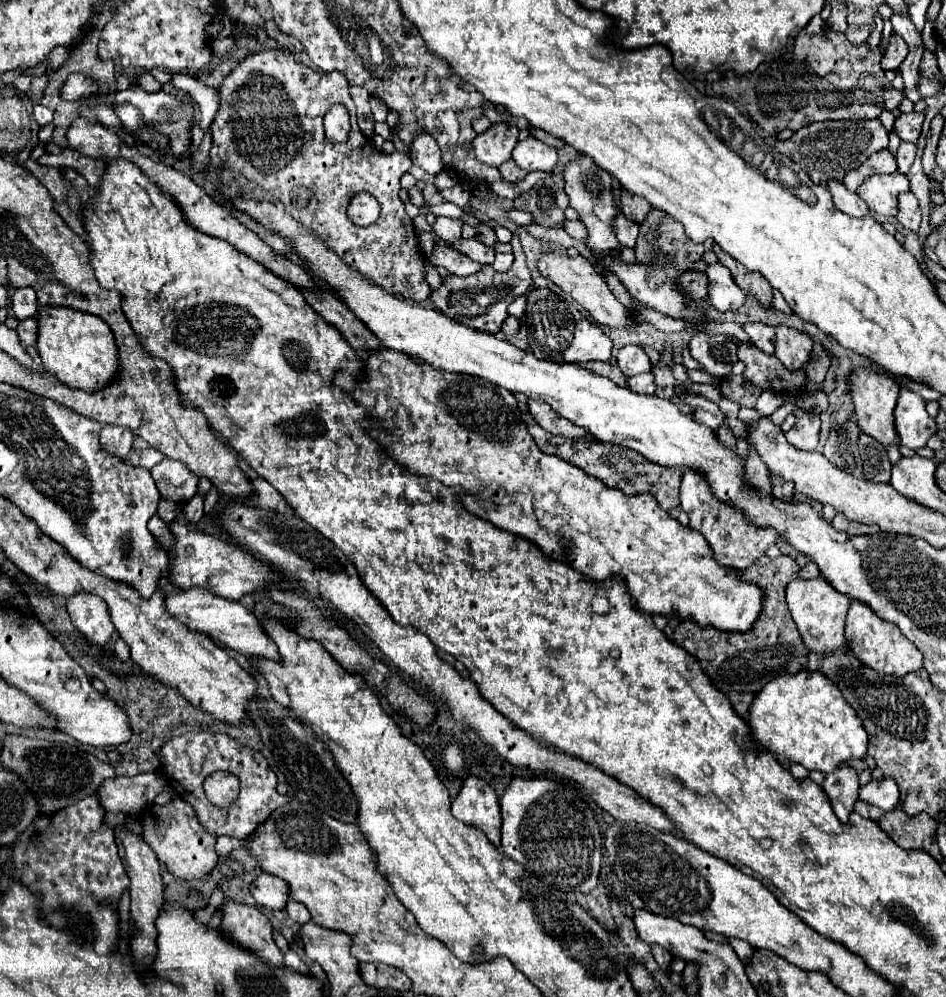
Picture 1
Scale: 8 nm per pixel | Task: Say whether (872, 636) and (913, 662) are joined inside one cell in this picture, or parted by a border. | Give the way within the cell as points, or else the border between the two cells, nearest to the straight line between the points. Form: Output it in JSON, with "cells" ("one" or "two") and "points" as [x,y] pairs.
{"cells":"one","points":[[887,644]]}

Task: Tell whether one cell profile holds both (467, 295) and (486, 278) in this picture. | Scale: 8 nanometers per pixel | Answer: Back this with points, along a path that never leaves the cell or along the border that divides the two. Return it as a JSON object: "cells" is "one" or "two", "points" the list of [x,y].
{"cells":"one","points":[[477,288]]}

